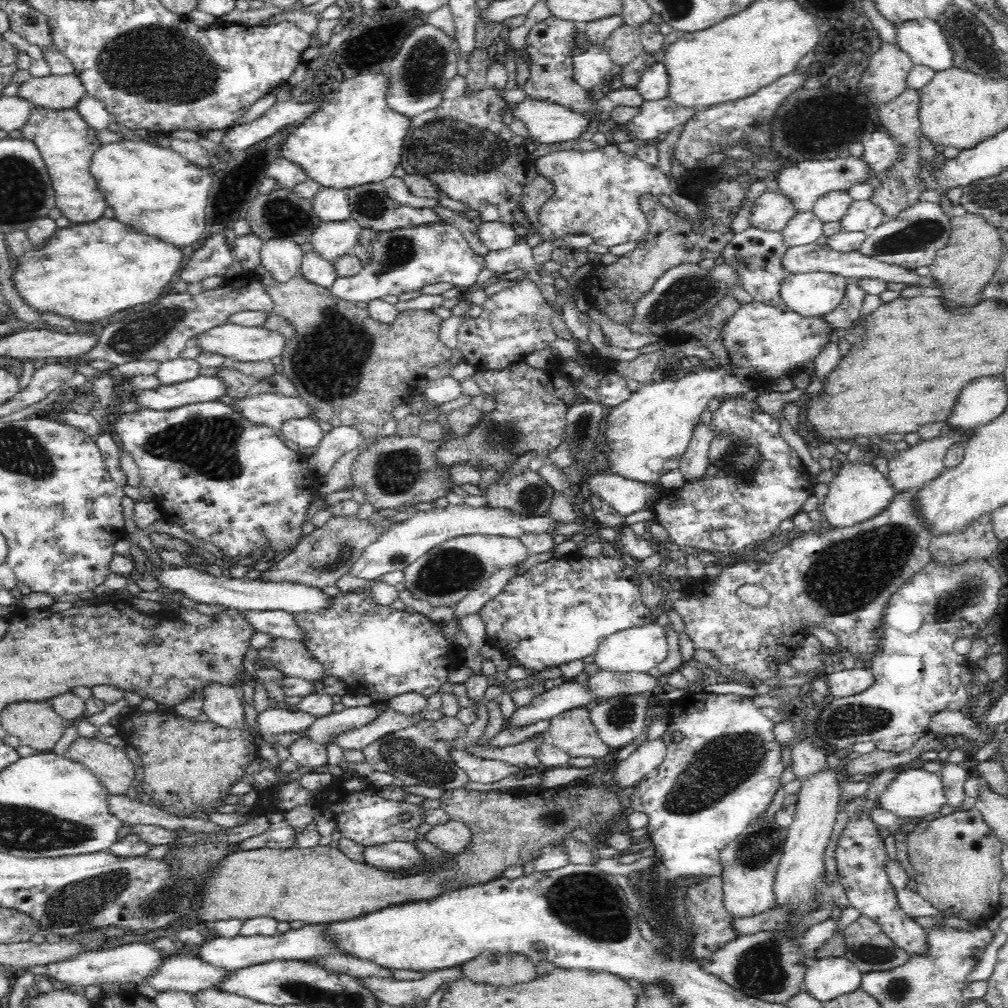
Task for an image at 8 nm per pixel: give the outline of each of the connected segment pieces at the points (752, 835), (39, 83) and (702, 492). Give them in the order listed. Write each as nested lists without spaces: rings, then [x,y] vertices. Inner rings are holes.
[[[774,814],[760,815],[719,854],[722,861],[723,901],[726,910],[735,917],[760,914],[775,907],[776,874],[784,856],[789,827],[780,826]]]
[[[74,74],[66,76],[49,75],[45,78],[32,77],[20,84],[20,99],[50,111],[72,109],[85,96],[84,88]]]
[[[730,398],[722,402],[718,410],[713,413],[713,419],[708,426],[714,432],[732,429],[734,438],[726,440],[715,436],[711,440],[708,454],[710,464],[704,482],[688,488],[683,485],[681,488],[669,491],[667,498],[662,498],[653,507],[654,520],[667,529],[670,542],[683,546],[683,551],[686,547],[686,551],[708,551],[726,558],[736,558],[747,555],[747,552],[762,540],[772,538],[784,520],[794,518],[802,511],[806,500],[814,496],[817,483],[812,480],[813,474],[806,469],[798,452],[780,437],[778,416],[762,409],[754,399]],[[718,529],[723,529],[726,534],[726,542],[722,546],[712,540],[712,532]]]

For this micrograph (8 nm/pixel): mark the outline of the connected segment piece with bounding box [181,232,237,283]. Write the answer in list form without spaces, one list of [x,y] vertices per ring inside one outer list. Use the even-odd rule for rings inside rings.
[[[215,233],[204,240],[204,244],[192,254],[186,268],[181,272],[181,280],[185,283],[202,282],[210,276],[223,276],[237,261],[232,252],[232,245],[228,242],[226,234]]]

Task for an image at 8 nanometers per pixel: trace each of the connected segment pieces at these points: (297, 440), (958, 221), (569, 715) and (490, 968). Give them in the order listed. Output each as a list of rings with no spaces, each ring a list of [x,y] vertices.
[[[292,418],[282,424],[282,436],[302,448],[314,448],[326,431],[322,422],[308,418]]]
[[[966,212],[962,216],[951,217],[949,241],[936,253],[929,266],[932,277],[944,283],[944,298],[950,302],[970,304],[977,290],[994,279],[1000,257],[1005,251],[1004,240],[998,234],[998,226],[989,222],[982,214]]]
[[[589,707],[567,710],[562,714],[549,718],[547,733],[549,736],[548,742],[568,752],[573,757],[591,756],[600,761],[609,752],[609,748],[599,737],[599,731],[596,730],[594,723],[591,721]]]
[[[479,956],[463,964],[465,978],[492,988],[524,986],[538,978],[536,965],[526,957]]]

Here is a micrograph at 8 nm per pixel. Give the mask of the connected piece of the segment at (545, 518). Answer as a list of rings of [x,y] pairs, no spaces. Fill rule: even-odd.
[[[466,504],[462,506],[449,505],[446,508],[433,508],[429,511],[416,511],[408,519],[389,526],[384,532],[378,534],[377,539],[373,541],[361,554],[361,558],[354,564],[350,574],[358,576],[364,580],[376,580],[390,574],[390,572],[403,572],[408,566],[423,558],[426,554],[436,550],[438,546],[443,545],[446,541],[462,536],[482,535],[482,536],[498,536],[506,538],[524,538],[527,536],[542,536],[542,534],[552,534],[558,532],[562,526],[566,526],[566,520],[558,520],[556,516],[552,516],[549,510],[539,515],[525,515],[516,511],[506,510],[502,508],[488,507],[470,507]]]

